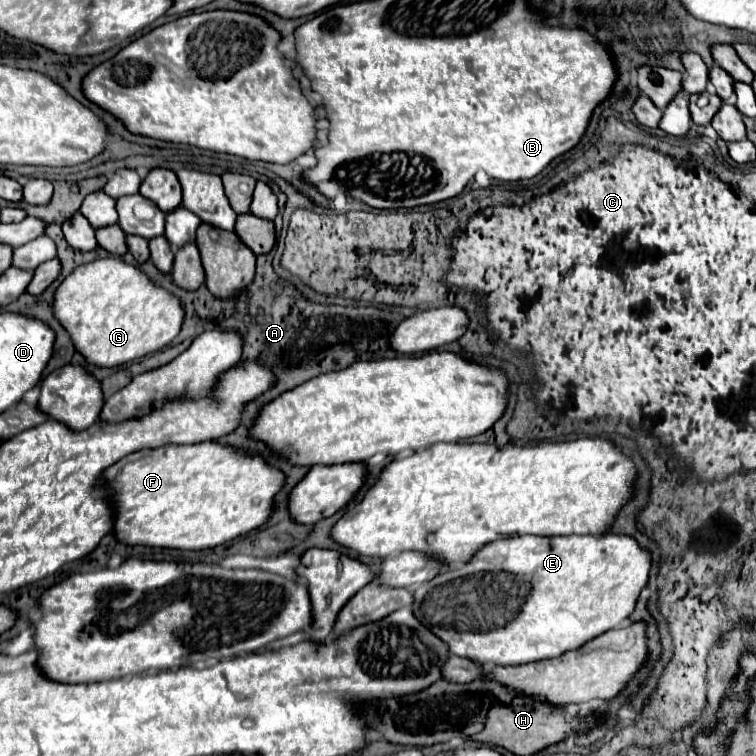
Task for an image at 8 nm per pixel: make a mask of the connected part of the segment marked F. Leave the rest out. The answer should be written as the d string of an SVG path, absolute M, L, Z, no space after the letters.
M220 442L200 444L166 444L160 448L138 450L126 456L104 476L112 490L114 506L118 508L118 520L114 534L124 544L204 550L234 540L246 532L252 532L268 522L274 514L274 498L286 484L286 474L276 466L270 466L262 454L246 448L226 446Z

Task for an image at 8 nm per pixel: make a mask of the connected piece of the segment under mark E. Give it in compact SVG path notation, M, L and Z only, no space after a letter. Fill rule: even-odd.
M570 534L570 536L518 536L518 538L510 538L510 540L496 540L494 544L488 544L486 548L482 548L482 552L478 552L476 562L468 562L458 570L448 570L444 572L444 576L438 576L436 580L430 580L422 586L418 586L414 590L414 614L422 620L422 624L426 624L430 630L436 632L436 636L442 636L442 640L446 640L446 644L450 646L450 652L456 656L464 656L470 658L474 662L480 662L484 666L510 666L510 664L528 664L528 662L536 662L536 660L546 660L546 658L558 658L568 650L576 650L582 644L586 644L586 640L592 640L594 636L600 636L602 632L608 632L610 628L618 628L622 626L630 614L636 608L638 602L638 594L646 588L648 584L648 576L652 570L652 554L642 548L638 544L636 538L626 536L626 534L602 534L602 536L578 536L578 534Z

